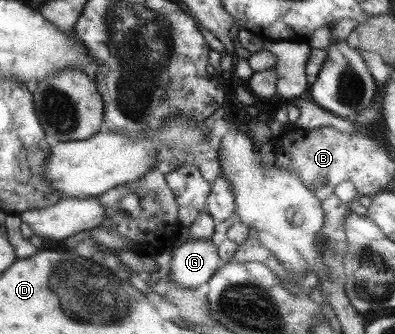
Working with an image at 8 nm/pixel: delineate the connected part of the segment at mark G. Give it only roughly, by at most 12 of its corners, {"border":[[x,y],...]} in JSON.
{"border":[[212,240],[171,250],[167,279],[194,290],[216,272]]}

